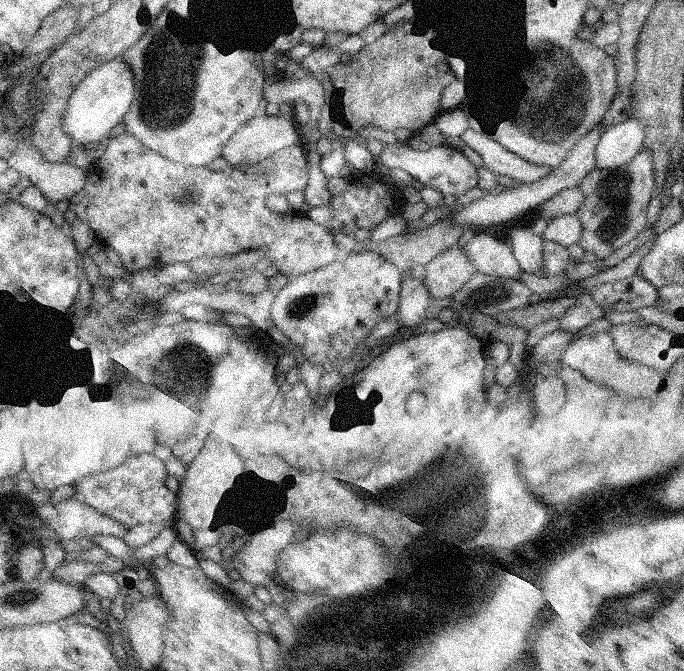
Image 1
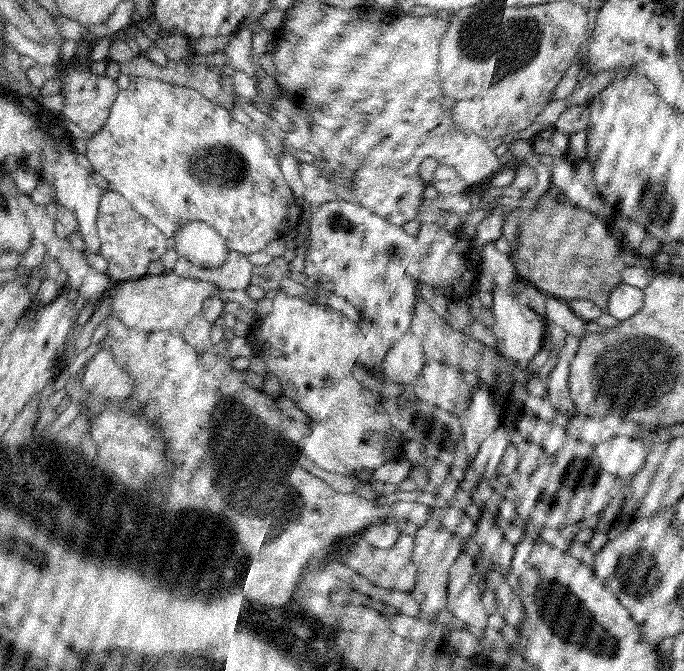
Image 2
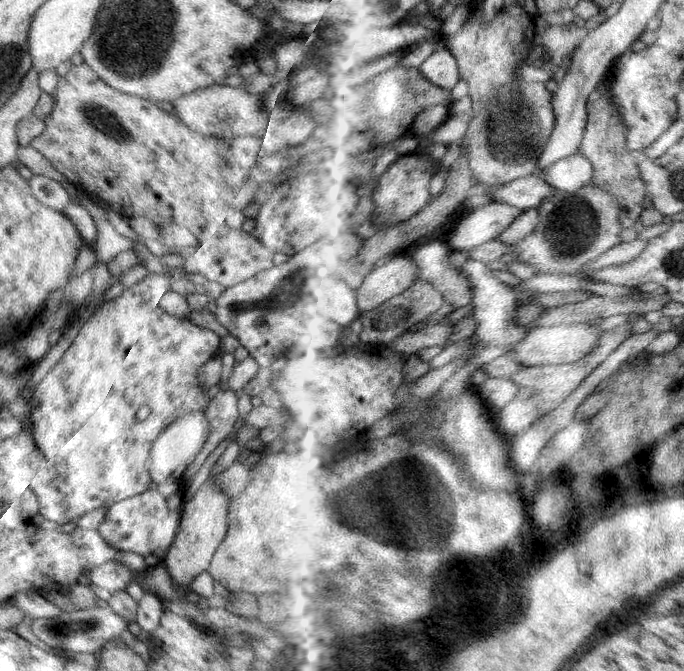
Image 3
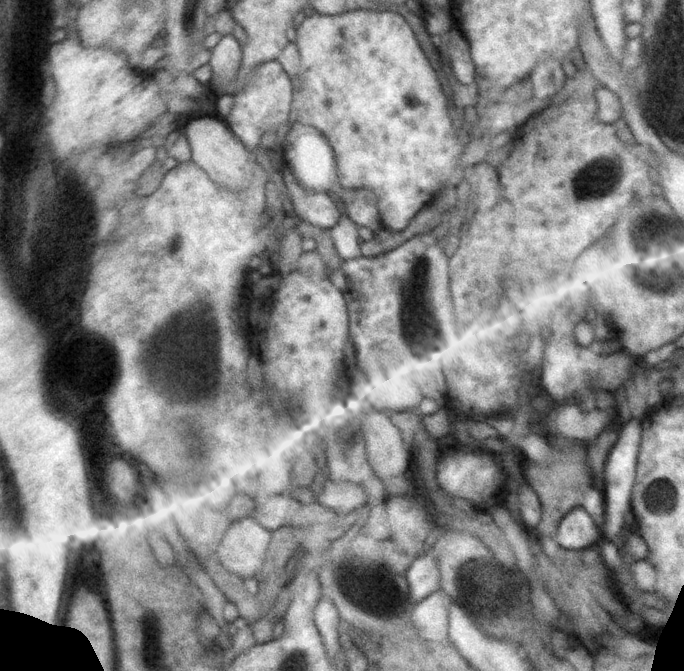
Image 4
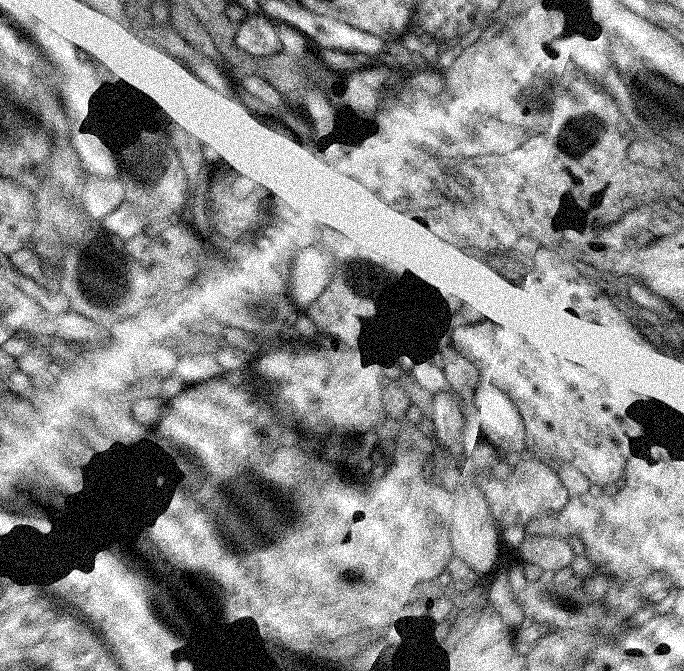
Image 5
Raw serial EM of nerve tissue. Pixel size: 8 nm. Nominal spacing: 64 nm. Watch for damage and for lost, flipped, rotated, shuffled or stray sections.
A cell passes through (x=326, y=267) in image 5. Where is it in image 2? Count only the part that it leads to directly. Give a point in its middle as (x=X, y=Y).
(x=401, y=359)

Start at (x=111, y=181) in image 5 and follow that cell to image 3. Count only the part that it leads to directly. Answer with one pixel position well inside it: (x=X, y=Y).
(x=572, y=172)

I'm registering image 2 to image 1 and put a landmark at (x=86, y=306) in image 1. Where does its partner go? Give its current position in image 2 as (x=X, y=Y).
(x=215, y=50)

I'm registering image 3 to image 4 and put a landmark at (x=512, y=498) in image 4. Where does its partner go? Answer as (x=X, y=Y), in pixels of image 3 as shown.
(x=422, y=139)

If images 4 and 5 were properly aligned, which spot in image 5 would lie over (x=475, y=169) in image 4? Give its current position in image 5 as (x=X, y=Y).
(x=554, y=243)

